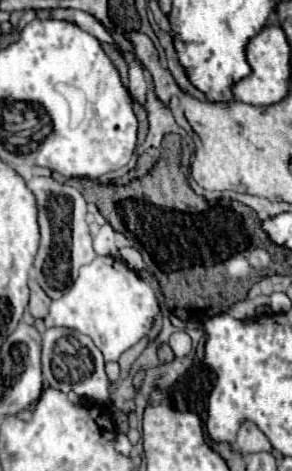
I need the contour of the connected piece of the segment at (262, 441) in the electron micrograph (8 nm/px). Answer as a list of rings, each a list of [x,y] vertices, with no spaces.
[[[242,421],[236,435],[236,447],[244,455],[254,453],[254,451],[272,451],[268,437],[252,421]]]

